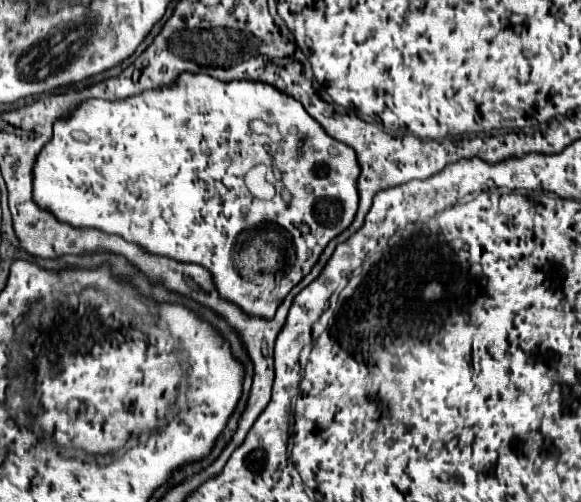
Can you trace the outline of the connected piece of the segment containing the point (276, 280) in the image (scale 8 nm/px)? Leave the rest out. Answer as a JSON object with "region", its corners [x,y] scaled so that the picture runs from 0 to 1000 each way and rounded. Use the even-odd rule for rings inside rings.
{"region":[[[317,143],[296,167],[258,175],[227,195],[200,203],[151,195],[114,235],[100,235],[86,287],[62,311],[55,386],[65,414],[93,426],[100,442],[124,454],[172,454],[179,466],[238,486],[255,506],[286,510],[313,526],[351,530],[358,522],[351,534],[361,542],[382,598],[406,606],[434,629],[468,637],[496,582],[534,546],[568,478],[606,446],[620,398],[616,351],[620,327],[613,303],[565,271],[520,207],[492,183],[458,163],[382,163],[355,147]],[[437,235],[478,247],[489,271],[489,283],[472,299],[472,323],[485,343],[485,363],[475,363],[475,371],[503,386],[499,402],[489,402],[482,386],[465,402],[444,398],[420,378],[423,339],[437,335],[448,319],[465,323],[458,295],[468,295],[458,271],[427,259]],[[396,526],[403,526],[410,550],[396,550]]]}

